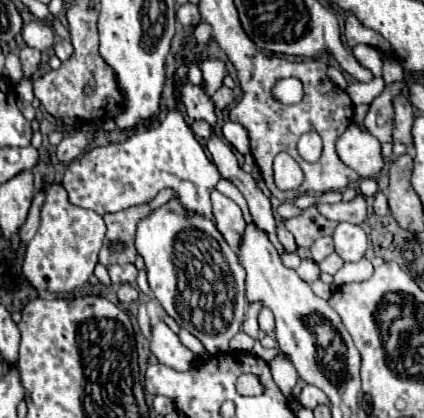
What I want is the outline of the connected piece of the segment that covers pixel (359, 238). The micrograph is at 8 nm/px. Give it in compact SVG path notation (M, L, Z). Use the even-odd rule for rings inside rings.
M340 222L332 236L334 236L336 254L340 254L344 258L344 262L358 262L368 248L368 236L362 226L352 226L350 222Z

